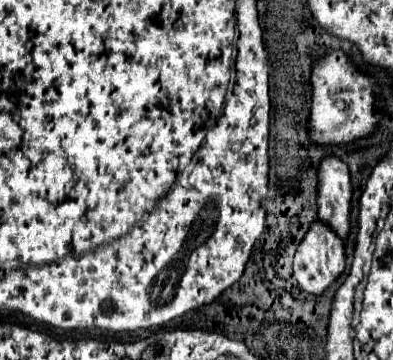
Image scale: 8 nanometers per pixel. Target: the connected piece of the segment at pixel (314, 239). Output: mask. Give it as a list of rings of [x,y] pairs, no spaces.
[[[316,221],[312,223],[310,231],[306,233],[304,241],[300,243],[296,257],[294,257],[294,277],[298,281],[298,285],[312,295],[322,295],[344,271],[346,267],[346,255],[344,255],[344,243],[340,237],[336,237],[330,227],[326,227],[324,223]]]

